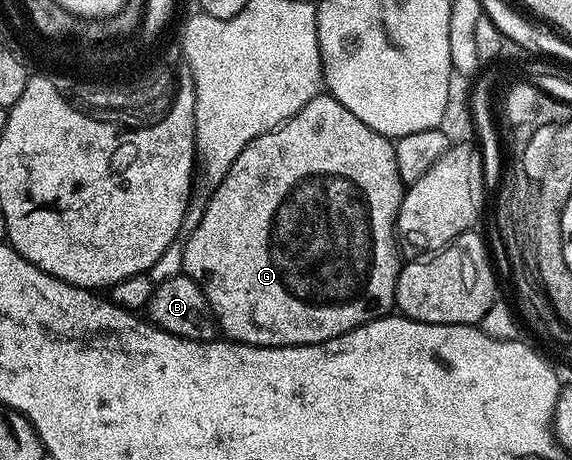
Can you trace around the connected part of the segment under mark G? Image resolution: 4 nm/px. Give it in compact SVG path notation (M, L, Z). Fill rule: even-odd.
M318 94L313 100L306 102L306 106L302 106L302 110L298 110L298 114L294 114L287 122L281 124L279 128L275 128L258 138L254 138L254 142L250 142L246 146L246 150L242 150L242 154L238 154L238 158L234 158L230 170L226 170L224 177L221 178L219 184L215 185L211 191L212 197L209 198L208 205L204 208L204 213L198 216L196 228L194 231L187 233L186 239L188 241L183 241L183 275L191 276L203 288L204 296L208 299L208 305L212 308L212 314L216 317L219 331L227 339L238 344L253 344L259 348L285 348L286 346L294 346L295 344L321 344L330 338L338 338L342 334L346 334L366 322L387 316L396 308L396 279L400 277L402 267L402 260L396 257L396 244L398 245L396 215L400 209L400 203L404 200L404 193L406 191L405 185L402 183L400 175L396 170L396 149L389 137L378 134L373 128L366 126L366 122L362 122L362 118L354 118L354 114L350 114L350 110L346 110L346 106L342 106L342 102L338 102L330 94Z

